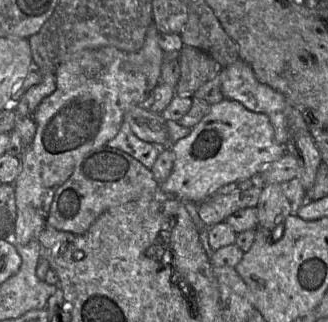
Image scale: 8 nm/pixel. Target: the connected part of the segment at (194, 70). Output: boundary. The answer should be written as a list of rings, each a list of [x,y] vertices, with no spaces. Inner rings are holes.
[[[184,46],[178,58],[180,79],[176,94],[193,95],[203,84],[219,75],[222,67],[207,52],[191,46]]]

